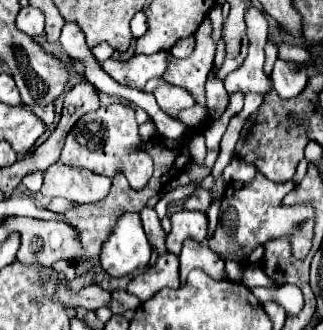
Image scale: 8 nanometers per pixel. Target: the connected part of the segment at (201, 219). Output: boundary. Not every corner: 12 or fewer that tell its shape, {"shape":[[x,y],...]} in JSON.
{"shape":[[178,211],[170,217],[166,237],[178,255],[184,239],[206,241],[208,217],[200,211]]}

